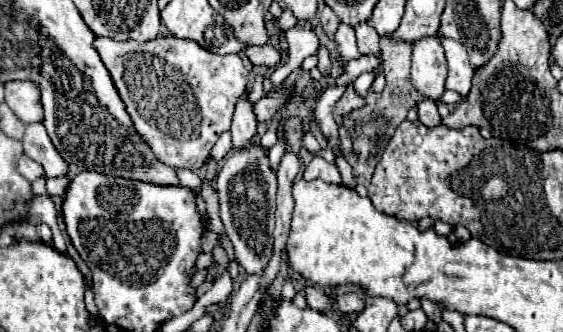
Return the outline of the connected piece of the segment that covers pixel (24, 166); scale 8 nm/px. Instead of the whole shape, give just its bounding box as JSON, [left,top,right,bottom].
[19,155,43,181]

